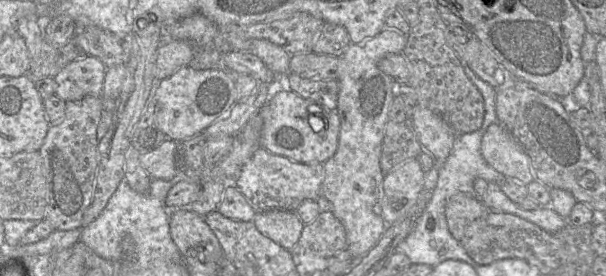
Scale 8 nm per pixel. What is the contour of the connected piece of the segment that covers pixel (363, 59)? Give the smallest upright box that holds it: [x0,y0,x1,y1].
[322,28,407,260]

